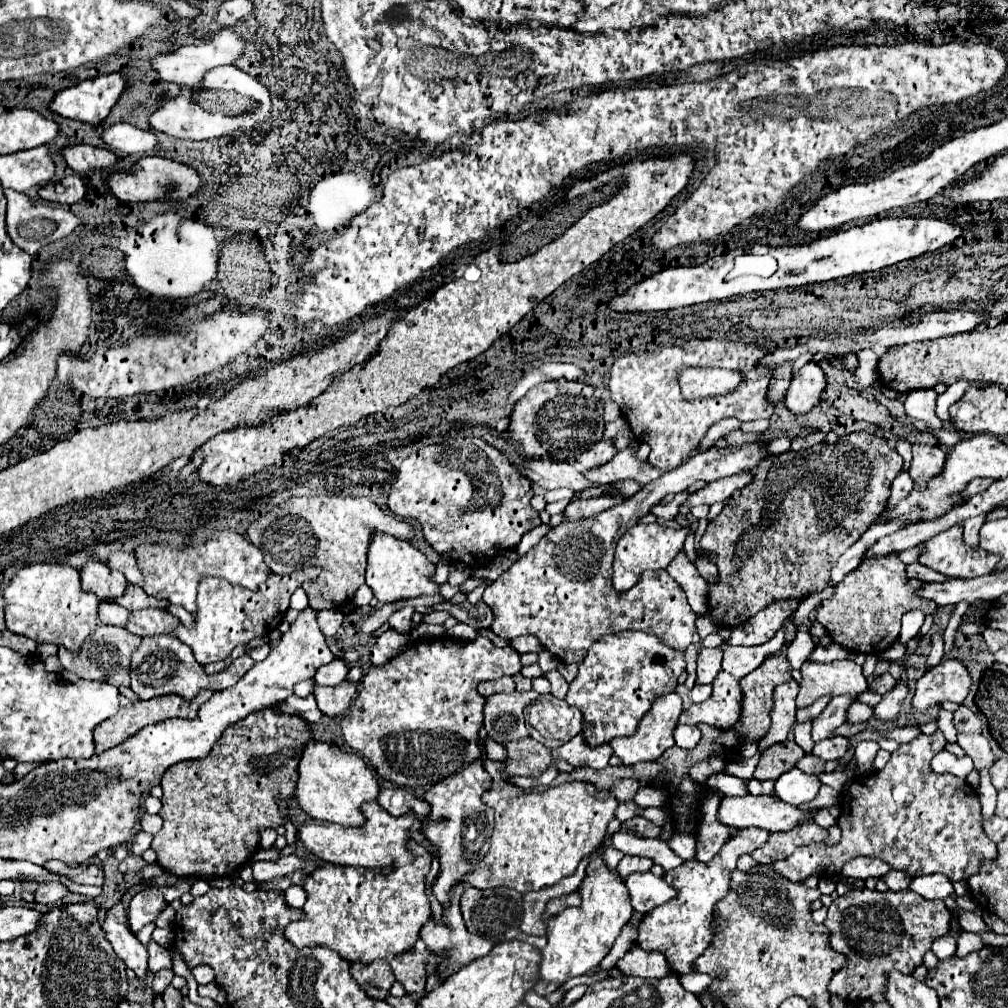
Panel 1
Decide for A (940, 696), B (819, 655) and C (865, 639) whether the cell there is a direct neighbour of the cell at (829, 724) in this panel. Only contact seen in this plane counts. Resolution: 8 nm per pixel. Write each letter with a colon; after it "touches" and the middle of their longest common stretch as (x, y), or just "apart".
A: apart
B: apart
C: apart

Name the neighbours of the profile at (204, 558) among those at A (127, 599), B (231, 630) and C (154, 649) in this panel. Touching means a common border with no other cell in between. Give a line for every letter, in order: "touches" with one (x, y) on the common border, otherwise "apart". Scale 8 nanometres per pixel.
A: touches (154, 596)
B: touches (229, 582)
C: apart

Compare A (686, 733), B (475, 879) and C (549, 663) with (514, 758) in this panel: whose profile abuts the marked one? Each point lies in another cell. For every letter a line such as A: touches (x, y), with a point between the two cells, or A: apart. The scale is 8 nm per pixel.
A: apart
B: touches (502, 768)
C: apart

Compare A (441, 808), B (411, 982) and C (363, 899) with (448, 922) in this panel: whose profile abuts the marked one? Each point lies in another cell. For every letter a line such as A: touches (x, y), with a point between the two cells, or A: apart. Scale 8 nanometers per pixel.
A: touches (450, 894)
B: touches (436, 954)
C: touches (423, 926)

